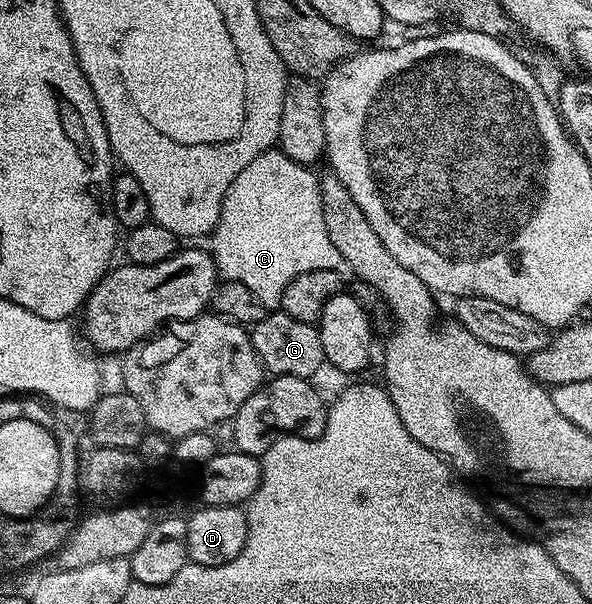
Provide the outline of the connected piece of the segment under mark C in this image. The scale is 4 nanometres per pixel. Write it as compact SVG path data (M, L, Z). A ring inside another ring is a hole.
M278 147L257 154L257 158L253 158L253 162L249 162L249 166L242 168L233 178L224 196L214 231L209 236L209 251L220 277L224 281L244 285L268 310L280 307L282 291L297 275L313 270L333 271L341 264L337 247L325 228L320 177L311 172L313 171L308 165L298 164Z

